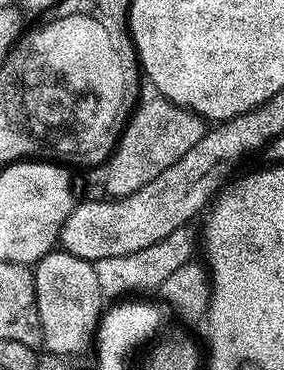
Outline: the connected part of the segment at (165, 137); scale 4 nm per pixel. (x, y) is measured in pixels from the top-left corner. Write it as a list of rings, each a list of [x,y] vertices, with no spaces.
[[[161,96],[153,97],[143,99],[135,107],[118,145],[105,163],[106,172],[102,174],[102,179],[109,197],[123,198],[139,191],[165,168],[180,160],[190,148],[194,148],[205,134],[206,124],[201,117]]]

